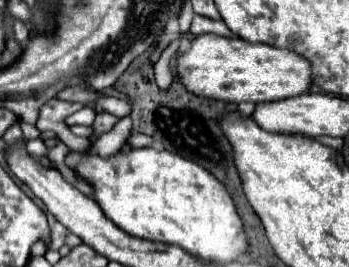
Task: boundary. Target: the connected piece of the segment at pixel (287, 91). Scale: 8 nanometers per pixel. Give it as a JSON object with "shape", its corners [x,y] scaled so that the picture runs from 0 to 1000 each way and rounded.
{"shape":[[[573,127],[544,157],[544,180],[504,217],[499,270],[516,300],[516,315],[562,360],[630,375],[648,390],[688,390],[688,382],[745,390],[745,382],[814,375],[814,367],[854,360],[865,345],[877,345],[894,315],[894,255],[883,255],[883,247],[888,240],[865,210],[842,210],[837,187],[825,195],[819,180],[785,180],[768,165],[722,165],[722,157],[705,157],[693,142],[642,142],[642,135],[619,135],[619,127]]]}

